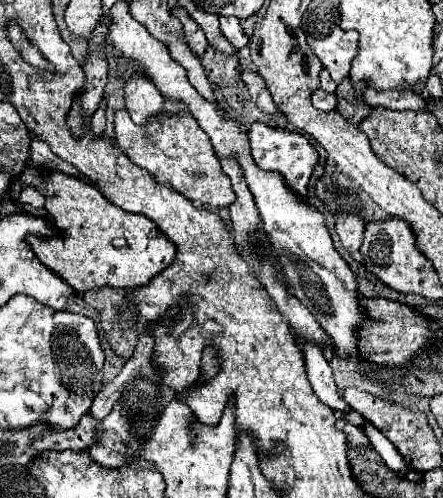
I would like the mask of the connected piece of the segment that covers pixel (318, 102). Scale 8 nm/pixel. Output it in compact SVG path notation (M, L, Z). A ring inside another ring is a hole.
M320 88L320 90L316 90L316 92L312 94L312 104L314 104L314 108L318 108L318 110L322 110L322 112L330 112L330 110L336 108L336 96L334 96L334 94L326 94L326 92Z

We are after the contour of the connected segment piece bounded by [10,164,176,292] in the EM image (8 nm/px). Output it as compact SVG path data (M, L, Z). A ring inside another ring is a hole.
M28 164L18 180L10 182L12 198L18 198L22 184L34 186L46 198L44 208L32 210L30 214L44 216L46 222L60 230L56 238L48 240L28 236L28 244L38 260L62 280L66 280L76 292L86 292L90 288L102 286L132 290L148 284L158 272L172 264L176 246L166 240L166 236L154 226L154 222L150 222L142 214L128 214L122 208L116 208L92 184L60 170L34 164Z

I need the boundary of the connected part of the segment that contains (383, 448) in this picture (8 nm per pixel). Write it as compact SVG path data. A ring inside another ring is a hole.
M366 422L364 432L366 432L366 436L372 440L372 446L378 450L378 454L382 456L382 460L384 460L396 474L404 476L404 474L406 474L406 464L404 464L404 460L400 458L398 450L396 450L386 438L382 438L382 432L378 432L378 428L374 428L370 422Z

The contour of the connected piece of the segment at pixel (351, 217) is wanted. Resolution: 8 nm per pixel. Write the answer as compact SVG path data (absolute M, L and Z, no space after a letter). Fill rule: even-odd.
M342 214L336 222L336 234L340 236L342 246L348 252L356 252L364 238L364 224L362 218L356 214Z

